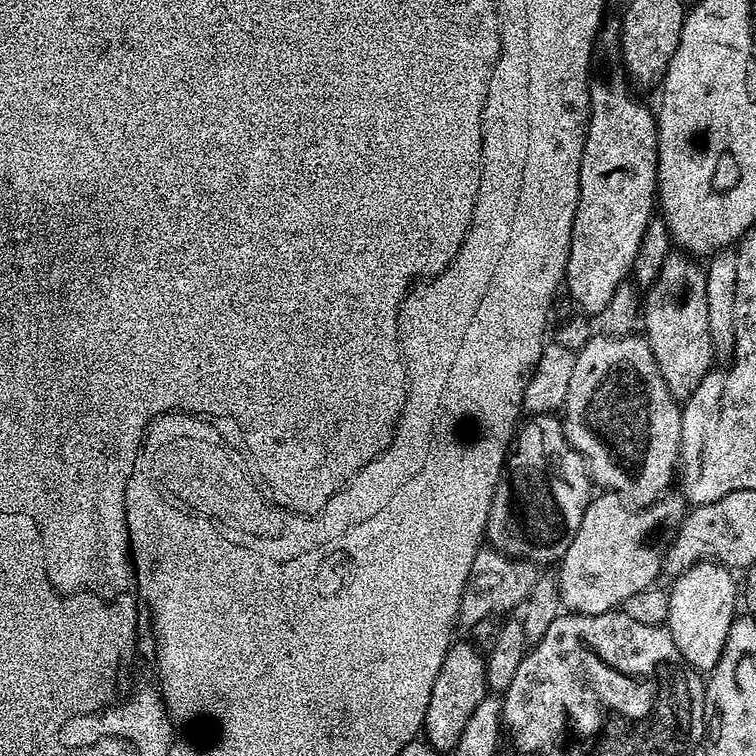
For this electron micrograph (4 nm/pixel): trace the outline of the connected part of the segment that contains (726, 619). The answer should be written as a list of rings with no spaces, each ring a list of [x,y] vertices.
[[[701,562],[671,581],[666,627],[688,667],[701,674],[711,673],[719,662],[726,634],[730,634],[730,626],[738,615],[738,580],[732,576],[735,575],[723,564]]]

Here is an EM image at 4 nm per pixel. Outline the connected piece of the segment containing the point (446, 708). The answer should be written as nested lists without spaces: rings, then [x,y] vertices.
[[[454,642],[442,662],[442,670],[438,670],[438,676],[434,678],[434,688],[430,690],[430,706],[426,706],[426,718],[422,729],[423,739],[437,753],[451,753],[462,730],[474,713],[478,704],[485,696],[489,695],[490,689],[486,682],[486,670],[484,669],[485,657],[479,648],[471,642]]]

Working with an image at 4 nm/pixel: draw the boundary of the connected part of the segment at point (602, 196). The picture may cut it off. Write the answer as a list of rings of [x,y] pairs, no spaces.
[[[608,22],[600,29],[600,35],[592,50],[592,67],[586,77],[590,100],[586,103],[588,129],[584,133],[582,162],[578,174],[578,206],[574,214],[574,226],[570,238],[570,258],[564,271],[566,289],[572,295],[579,311],[595,314],[614,298],[614,290],[629,279],[642,234],[654,216],[654,201],[657,199],[656,171],[658,170],[658,142],[656,141],[656,117],[635,96],[630,77],[620,58],[620,26]]]

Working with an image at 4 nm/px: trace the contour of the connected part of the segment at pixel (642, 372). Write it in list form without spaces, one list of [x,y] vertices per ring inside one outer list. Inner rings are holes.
[[[593,334],[576,353],[574,362],[574,374],[571,375],[570,386],[566,393],[565,402],[562,407],[562,423],[564,425],[564,438],[568,445],[580,454],[584,459],[584,465],[588,467],[588,475],[597,489],[604,492],[615,492],[621,500],[636,508],[644,508],[659,500],[661,496],[669,491],[668,483],[673,483],[674,473],[678,468],[680,459],[680,439],[682,438],[681,405],[677,397],[670,394],[662,374],[658,370],[658,362],[654,362],[654,354],[650,350],[647,339],[643,335],[633,334],[631,336],[598,336]]]

